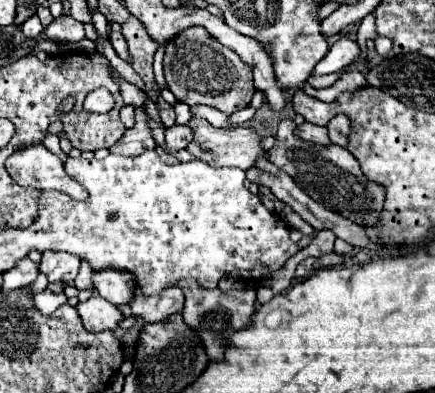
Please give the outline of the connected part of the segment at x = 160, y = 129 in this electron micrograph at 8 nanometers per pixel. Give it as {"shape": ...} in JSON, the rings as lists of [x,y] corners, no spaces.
{"shape":[[[146,115],[146,123],[148,123],[148,127],[150,127],[152,135],[154,135],[156,145],[160,145],[160,147],[162,147],[162,149],[168,153],[168,149],[166,149],[166,141],[164,141],[164,125],[162,125],[160,121],[156,121],[156,119],[148,117],[148,115]]]}

